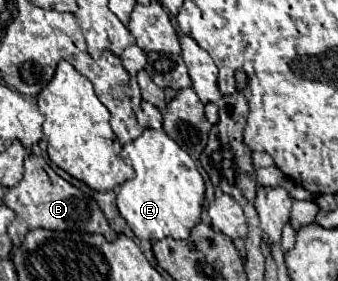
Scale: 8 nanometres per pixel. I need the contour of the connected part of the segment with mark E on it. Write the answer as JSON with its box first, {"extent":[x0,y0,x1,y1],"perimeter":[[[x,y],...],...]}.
{"extent":[117,130,205,240],"perimeter":[[[143,130],[139,138],[123,146],[123,160],[133,166],[135,178],[129,182],[123,182],[117,194],[117,206],[121,216],[127,220],[131,230],[139,240],[161,240],[163,236],[171,238],[187,238],[191,228],[199,224],[201,212],[203,212],[203,200],[205,200],[205,184],[203,178],[191,160],[191,156],[175,142],[171,140],[163,130]]]}

